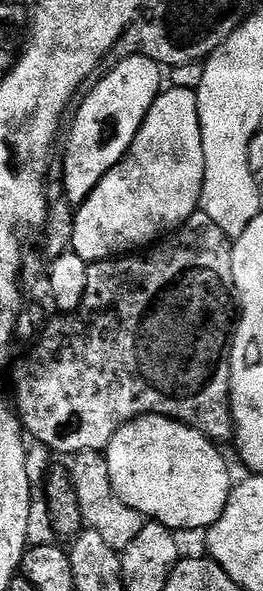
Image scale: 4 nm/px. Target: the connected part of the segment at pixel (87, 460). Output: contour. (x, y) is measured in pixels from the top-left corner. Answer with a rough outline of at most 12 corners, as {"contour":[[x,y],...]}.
{"contour":[[77,452],[70,475],[84,524],[121,553],[146,518],[110,482],[104,452]]}

